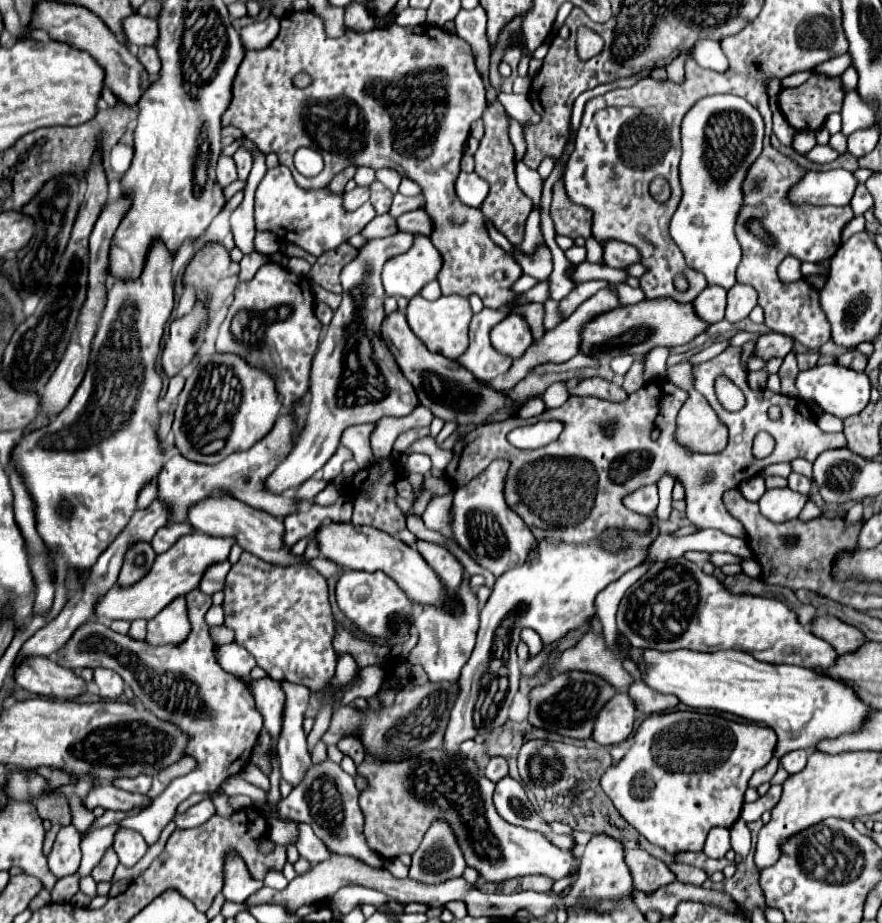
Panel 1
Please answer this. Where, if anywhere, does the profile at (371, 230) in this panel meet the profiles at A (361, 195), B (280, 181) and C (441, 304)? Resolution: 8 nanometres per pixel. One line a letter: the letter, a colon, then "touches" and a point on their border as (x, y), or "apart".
A: apart
B: touches (367, 224)
C: apart

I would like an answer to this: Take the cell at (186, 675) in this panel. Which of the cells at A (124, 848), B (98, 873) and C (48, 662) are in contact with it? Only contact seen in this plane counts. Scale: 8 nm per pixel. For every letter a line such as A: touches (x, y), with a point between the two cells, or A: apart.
A: touches (131, 829)
B: touches (98, 859)
C: touches (64, 665)

